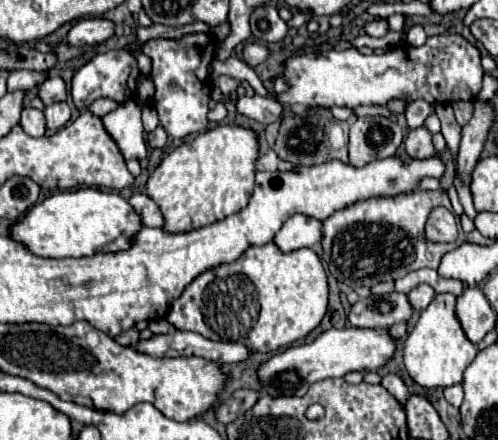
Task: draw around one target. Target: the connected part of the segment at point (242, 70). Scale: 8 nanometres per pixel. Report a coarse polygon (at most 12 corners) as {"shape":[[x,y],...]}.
{"shape":[[235,56],[215,60],[210,68],[213,80],[219,74],[249,82],[255,94],[275,98],[261,84],[259,76],[245,60]]}

